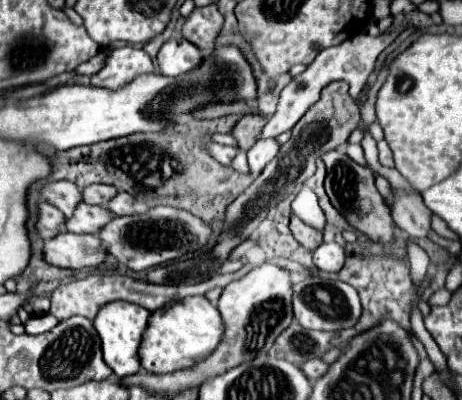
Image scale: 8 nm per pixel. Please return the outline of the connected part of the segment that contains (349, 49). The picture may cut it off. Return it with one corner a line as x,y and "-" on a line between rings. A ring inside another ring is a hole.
396,27
394,31
382,33
382,35
378,35
378,37
372,37
372,35
356,35
356,37
350,37
350,39
346,39
344,43
340,43
340,45
336,45
336,47
330,47
330,49
320,51
320,55
314,59
314,63
308,65
308,69
306,69
302,75
294,77
292,83
282,89
282,95
280,95
280,101
278,101
278,111
268,119
268,123
264,125
264,129
262,129
262,133
260,133
258,139
270,139
270,137
276,137
276,135
280,135
280,133
284,133
284,131
290,131
290,129
298,123
298,119
316,102
316,99
320,98
319,93
322,88
332,81
348,81
349,95
356,97
356,95
362,91
362,87
364,87
368,75
372,73
376,57
378,57
403,30
403,27

